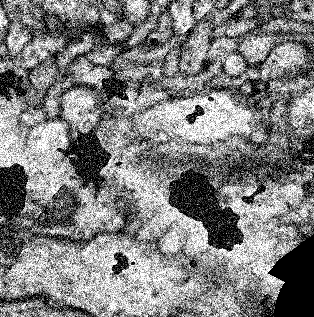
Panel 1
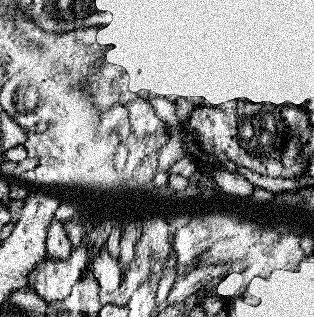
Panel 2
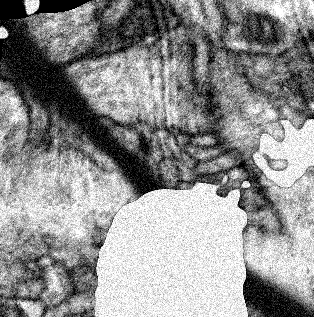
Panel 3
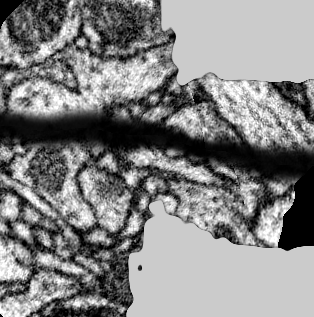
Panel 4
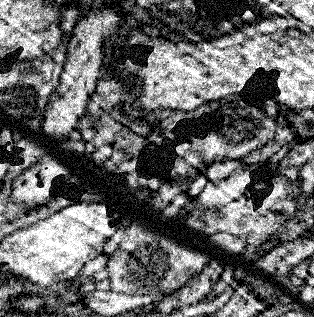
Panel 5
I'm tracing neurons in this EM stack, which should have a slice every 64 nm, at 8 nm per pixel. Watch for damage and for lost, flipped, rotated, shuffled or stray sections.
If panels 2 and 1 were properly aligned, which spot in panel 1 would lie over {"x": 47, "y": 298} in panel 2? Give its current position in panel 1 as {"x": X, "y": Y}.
{"x": 297, "y": 44}

